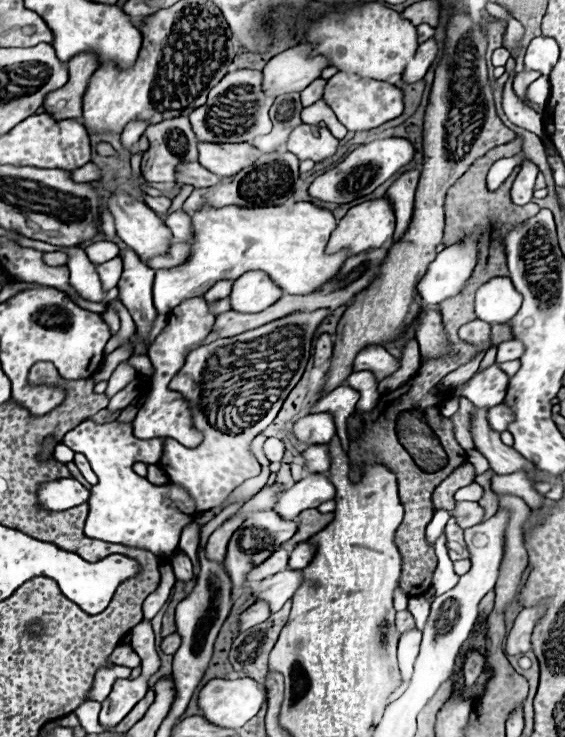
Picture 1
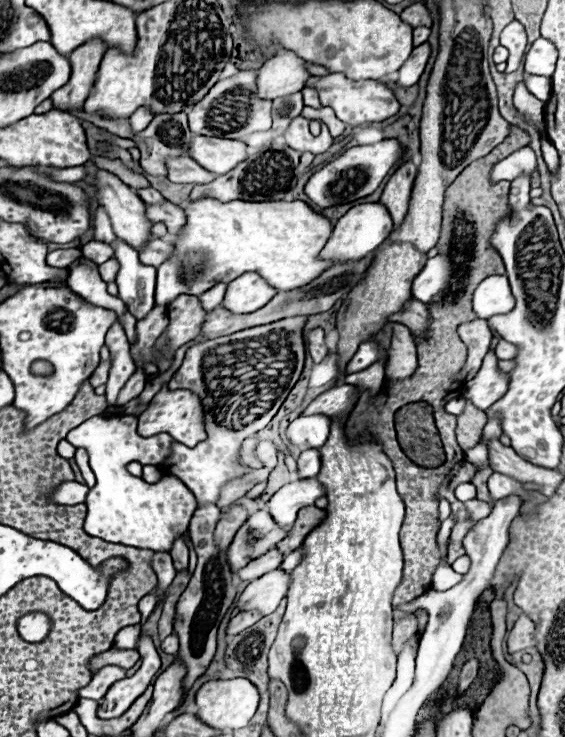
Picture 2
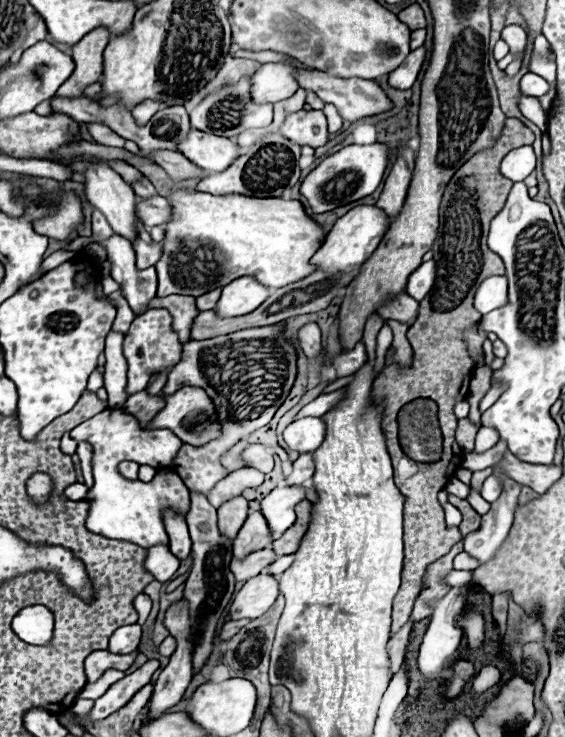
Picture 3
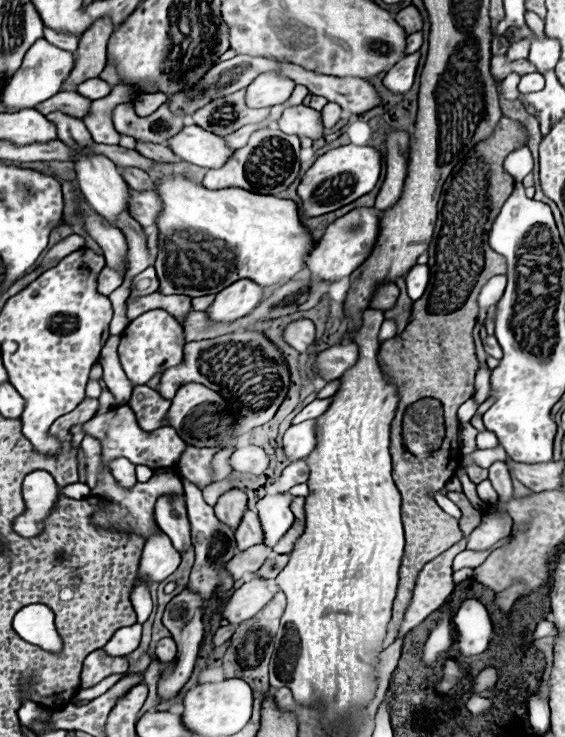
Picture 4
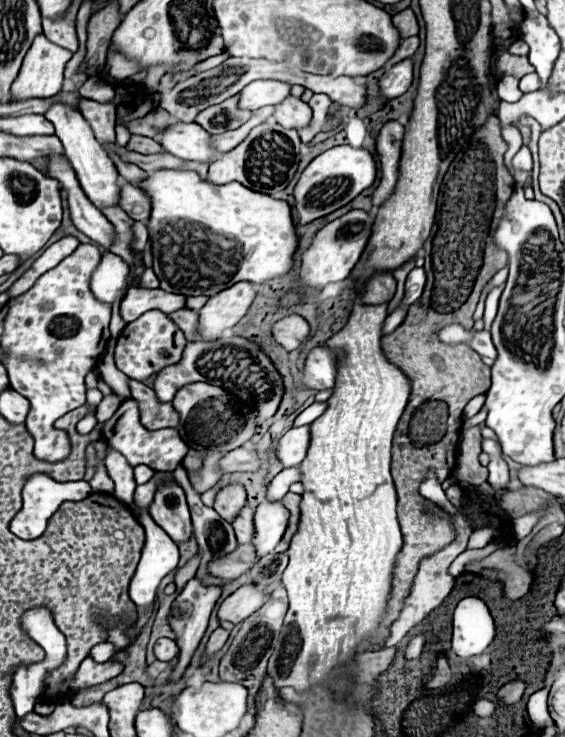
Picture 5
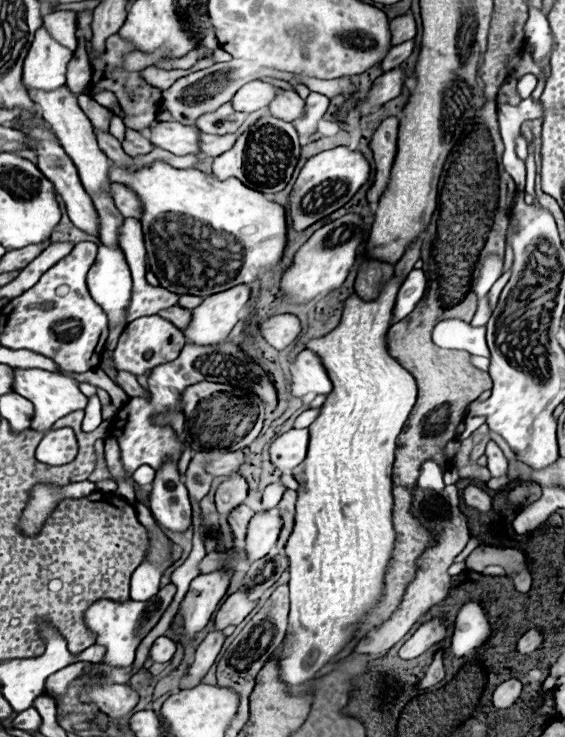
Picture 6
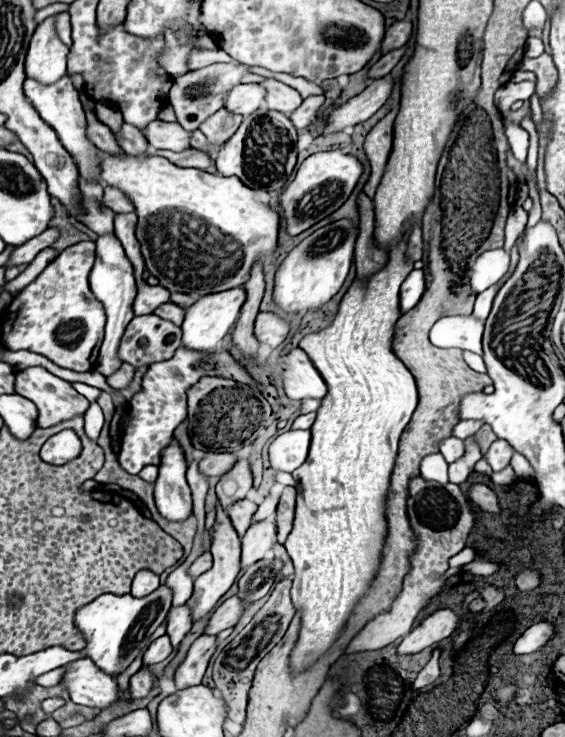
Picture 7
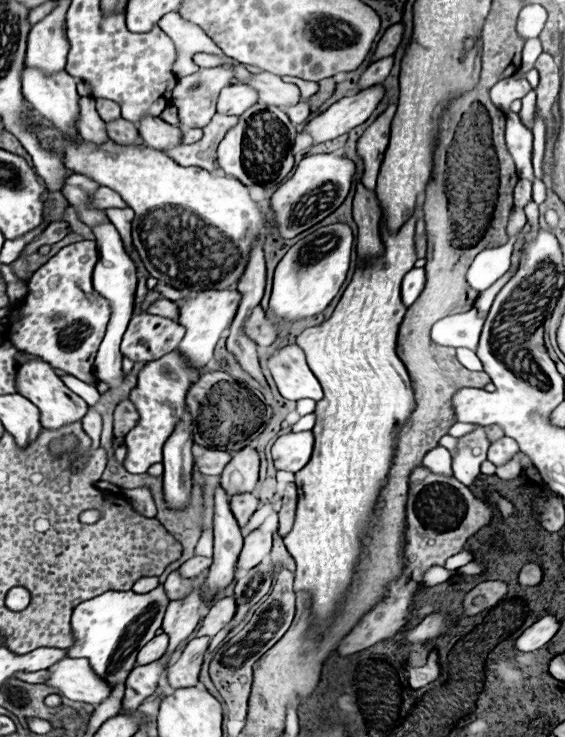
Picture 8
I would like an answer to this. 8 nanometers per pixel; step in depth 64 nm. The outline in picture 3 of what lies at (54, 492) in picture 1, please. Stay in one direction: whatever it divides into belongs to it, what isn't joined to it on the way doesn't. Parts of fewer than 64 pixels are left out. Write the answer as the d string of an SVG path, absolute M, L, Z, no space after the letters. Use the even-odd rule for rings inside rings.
M76 482L64 488L64 498L66 500L72 500L72 502L78 502L78 500L84 500L86 498L86 492L88 492L88 488L84 484L78 484Z

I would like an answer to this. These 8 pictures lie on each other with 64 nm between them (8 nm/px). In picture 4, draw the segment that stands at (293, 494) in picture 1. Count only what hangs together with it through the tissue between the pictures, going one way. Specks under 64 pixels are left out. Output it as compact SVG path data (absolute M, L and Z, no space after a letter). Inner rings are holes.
M272 492L266 494L258 504L258 516L264 528L264 542L266 546L274 546L286 530L294 522L294 514L290 510L290 502L294 496L290 492Z

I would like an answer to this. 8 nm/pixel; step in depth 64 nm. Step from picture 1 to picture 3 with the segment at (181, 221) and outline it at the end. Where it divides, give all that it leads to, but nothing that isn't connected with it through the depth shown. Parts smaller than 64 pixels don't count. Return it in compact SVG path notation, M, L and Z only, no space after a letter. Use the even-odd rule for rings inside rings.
M156 196L152 200L138 198L138 218L146 228L152 228L156 224L166 224L172 220L172 206L162 196Z

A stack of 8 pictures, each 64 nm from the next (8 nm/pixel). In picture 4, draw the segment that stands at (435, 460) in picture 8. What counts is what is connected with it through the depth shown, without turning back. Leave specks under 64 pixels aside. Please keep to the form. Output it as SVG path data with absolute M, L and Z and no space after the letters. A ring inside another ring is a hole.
M436 492L436 494L434 494L434 498L436 498L436 502L440 504L440 508L442 508L446 514L450 514L452 518L456 518L456 520L458 520L458 518L462 516L462 514L460 514L460 510L458 510L458 506L456 506L454 502L450 502L446 496L442 496L440 492Z

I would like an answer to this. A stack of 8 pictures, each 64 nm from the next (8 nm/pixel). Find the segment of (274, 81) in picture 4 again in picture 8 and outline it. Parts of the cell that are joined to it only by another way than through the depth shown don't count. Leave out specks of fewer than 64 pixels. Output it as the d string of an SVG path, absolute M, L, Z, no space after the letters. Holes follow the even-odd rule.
M234 84L222 90L218 98L218 112L228 112L232 116L244 114L250 106L258 102L258 92L248 84Z

